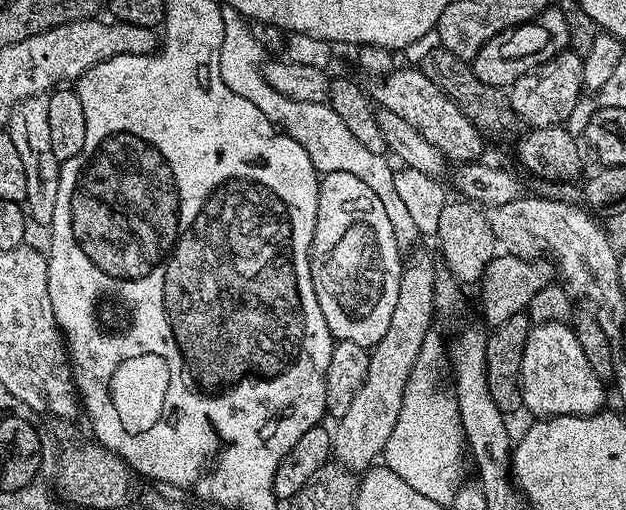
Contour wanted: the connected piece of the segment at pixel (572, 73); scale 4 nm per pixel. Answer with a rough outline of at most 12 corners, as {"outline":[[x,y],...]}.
{"outline":[[569,48],[507,91],[532,128],[565,125],[586,90]]}

